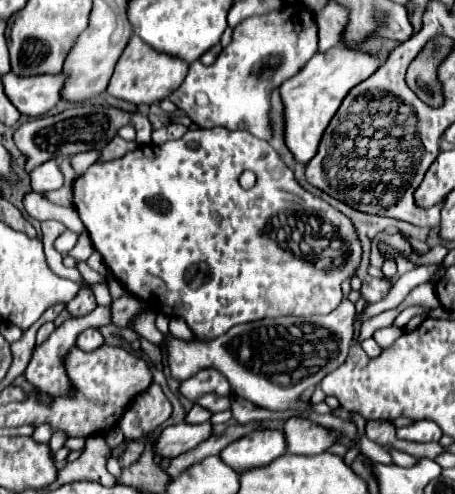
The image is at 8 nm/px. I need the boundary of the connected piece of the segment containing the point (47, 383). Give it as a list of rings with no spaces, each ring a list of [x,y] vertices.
[[[98,305],[86,317],[66,319],[60,327],[56,327],[56,331],[48,337],[48,341],[42,347],[34,349],[32,361],[30,361],[30,365],[26,367],[26,373],[24,373],[26,379],[40,391],[48,391],[48,393],[56,393],[58,397],[66,397],[68,391],[72,391],[72,381],[66,373],[66,359],[68,359],[70,349],[74,347],[78,333],[82,333],[84,329],[90,329],[90,327],[100,327],[100,325],[110,325],[110,323],[112,323],[112,311],[110,311],[110,307],[102,307],[102,305]]]

